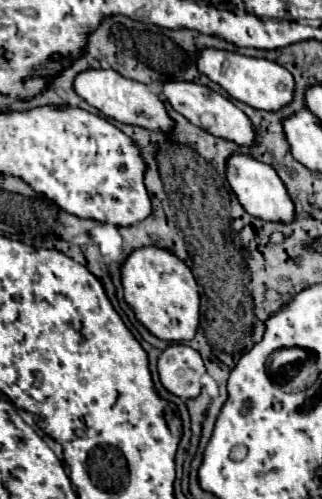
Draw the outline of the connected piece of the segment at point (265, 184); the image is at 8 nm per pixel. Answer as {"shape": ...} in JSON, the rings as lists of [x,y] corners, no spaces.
{"shape":[[[232,154],[232,158],[228,158],[228,162],[226,162],[226,178],[228,178],[236,198],[240,200],[240,204],[244,206],[244,210],[248,214],[262,218],[262,220],[274,220],[274,222],[292,222],[294,220],[294,204],[272,166],[252,158],[248,154]]]}

